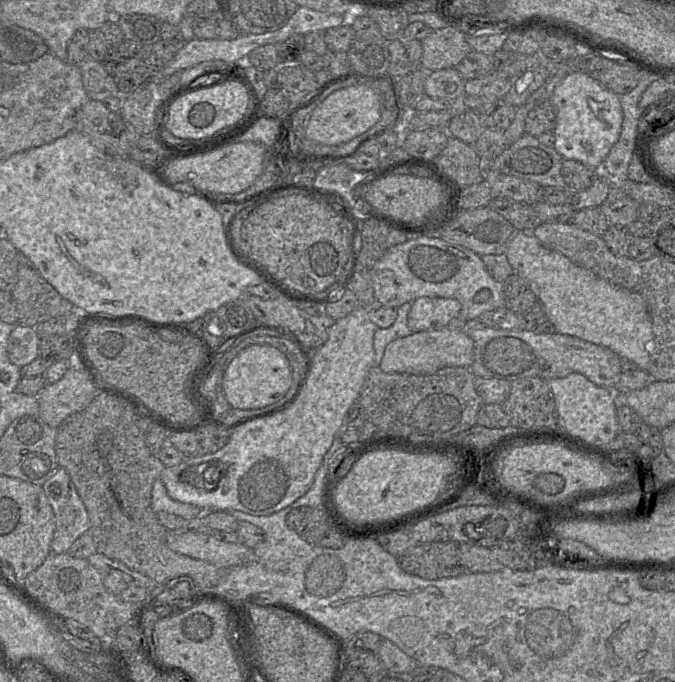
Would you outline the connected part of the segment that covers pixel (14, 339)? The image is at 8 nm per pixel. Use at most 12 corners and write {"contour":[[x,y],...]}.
{"contour":[[16,323],[8,339],[10,361],[23,367],[39,356],[34,327]]}

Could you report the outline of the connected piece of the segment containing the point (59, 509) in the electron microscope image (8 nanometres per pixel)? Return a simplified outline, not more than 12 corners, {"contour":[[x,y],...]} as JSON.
{"contour":[[68,472],[42,485],[55,517],[52,553],[66,553],[89,530]]}

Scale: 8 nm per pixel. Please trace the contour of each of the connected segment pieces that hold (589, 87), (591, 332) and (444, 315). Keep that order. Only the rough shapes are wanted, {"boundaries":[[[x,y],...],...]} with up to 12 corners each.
{"boundaries":[[[569,72],[554,148],[599,173],[622,129],[619,95]],[[516,231],[506,256],[556,333],[648,372],[639,293]],[[419,297],[408,314],[413,332],[450,325],[454,298]]]}

